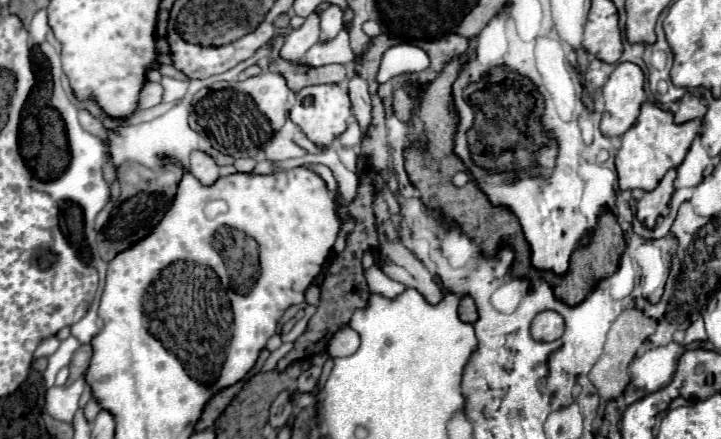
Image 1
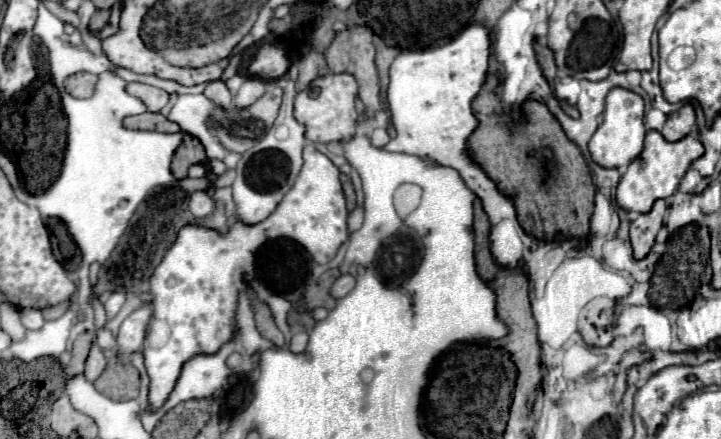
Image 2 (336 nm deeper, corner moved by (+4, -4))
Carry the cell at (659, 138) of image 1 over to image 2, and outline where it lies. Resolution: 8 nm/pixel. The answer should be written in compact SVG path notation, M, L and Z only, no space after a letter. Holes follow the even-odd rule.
M648 130L646 140L644 140L644 150L640 152L638 158L634 158L628 164L626 174L620 178L618 188L616 188L616 202L624 210L634 210L634 212L650 212L654 200L658 198L668 198L680 184L682 176L690 168L692 160L700 158L704 154L704 146L698 138L684 136L682 140L668 142L658 130Z

